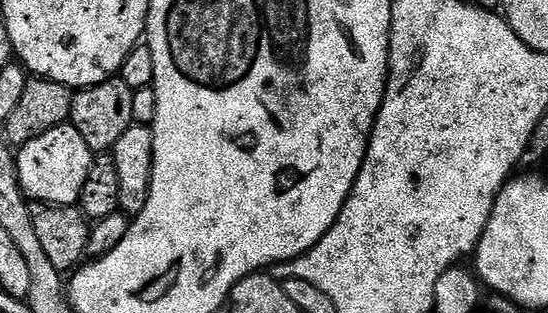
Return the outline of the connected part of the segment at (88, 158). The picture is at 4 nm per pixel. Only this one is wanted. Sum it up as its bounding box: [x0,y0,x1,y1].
[16,123,94,205]

